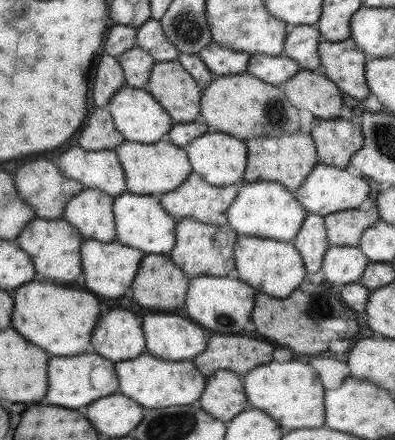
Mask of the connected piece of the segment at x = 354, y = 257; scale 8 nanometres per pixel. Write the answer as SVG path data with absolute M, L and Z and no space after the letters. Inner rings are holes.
M332 245L322 257L321 270L330 283L355 283L368 262L359 247Z

